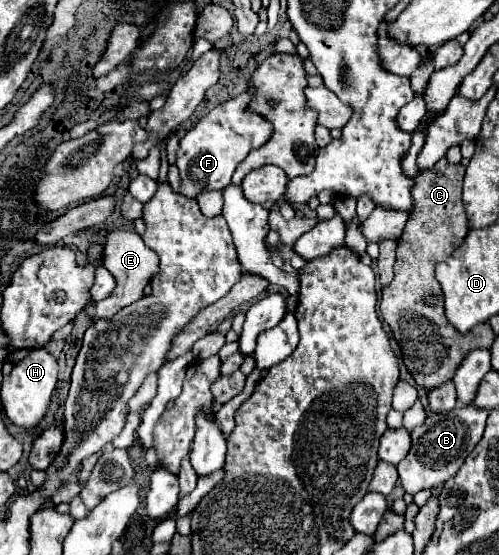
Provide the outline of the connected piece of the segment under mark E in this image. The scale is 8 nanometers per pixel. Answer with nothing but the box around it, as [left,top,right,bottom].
[94,229,158,319]

